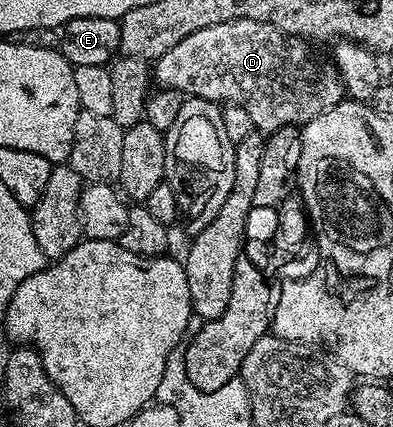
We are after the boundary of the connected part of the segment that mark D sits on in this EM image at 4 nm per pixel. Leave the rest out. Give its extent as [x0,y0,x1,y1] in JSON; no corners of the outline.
[154,19,346,133]

